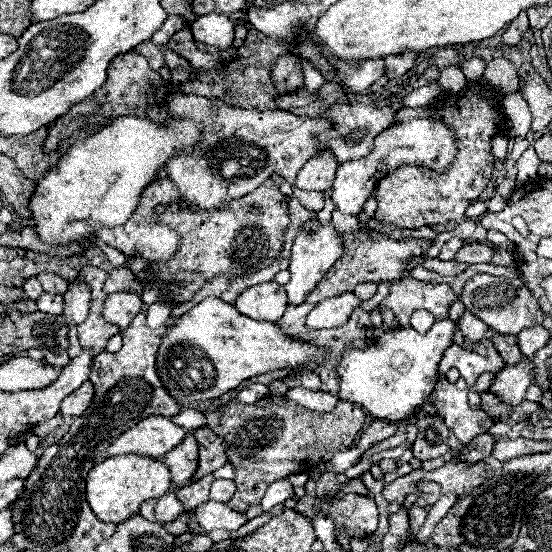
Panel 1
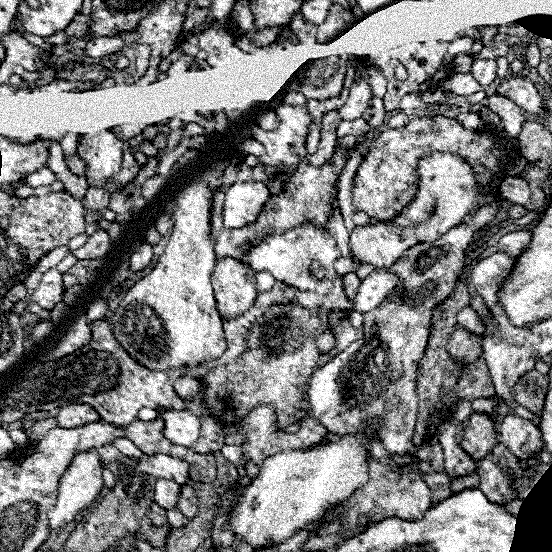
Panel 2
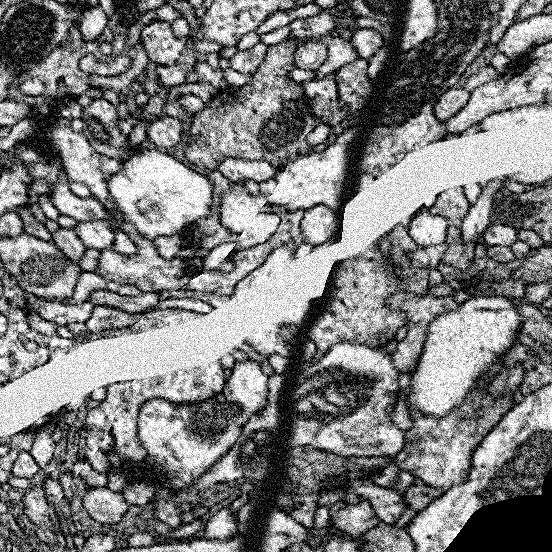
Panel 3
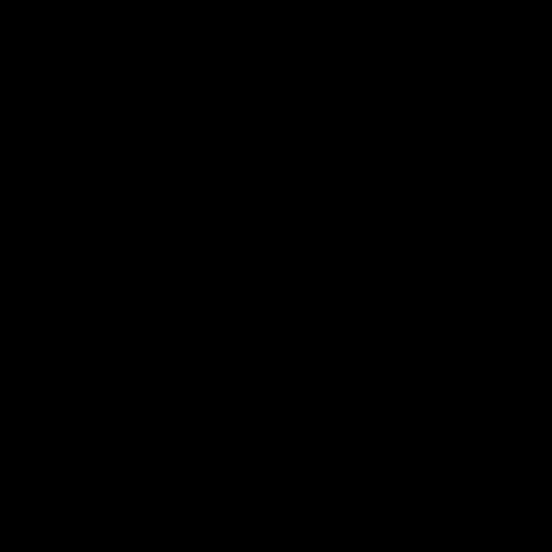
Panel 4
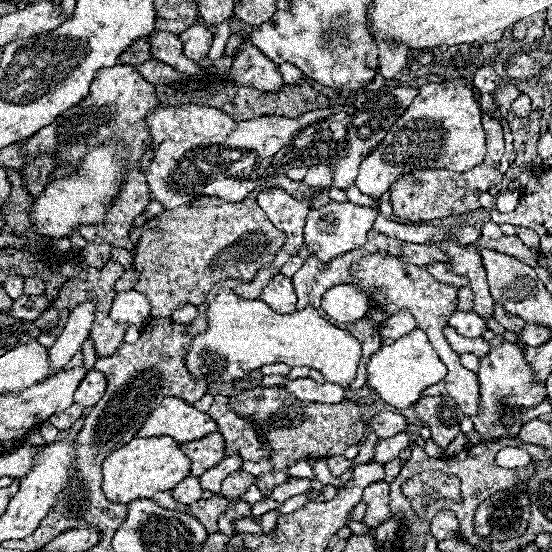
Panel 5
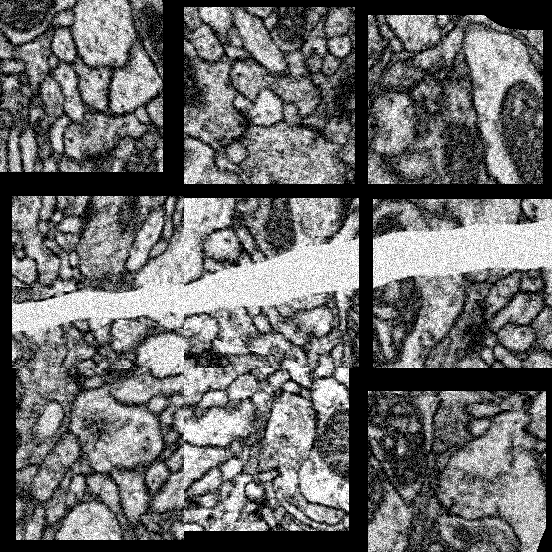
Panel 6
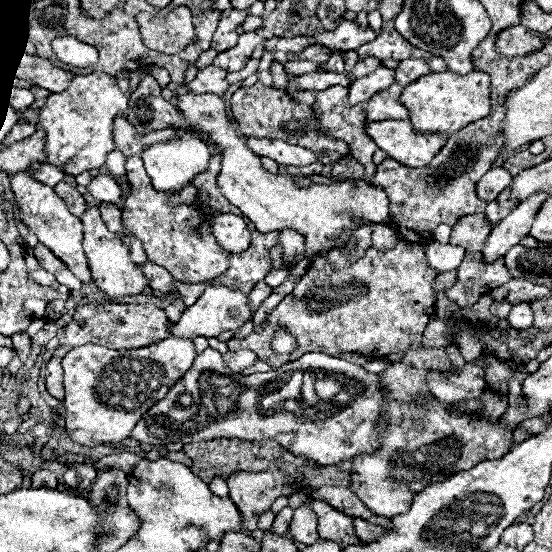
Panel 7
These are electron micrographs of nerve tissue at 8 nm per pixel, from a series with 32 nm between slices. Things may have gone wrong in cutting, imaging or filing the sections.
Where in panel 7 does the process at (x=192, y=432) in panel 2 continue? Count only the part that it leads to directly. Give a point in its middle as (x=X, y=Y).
(x=445, y=256)

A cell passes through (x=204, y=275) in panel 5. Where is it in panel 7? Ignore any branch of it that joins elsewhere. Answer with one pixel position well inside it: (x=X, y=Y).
(x=380, y=304)

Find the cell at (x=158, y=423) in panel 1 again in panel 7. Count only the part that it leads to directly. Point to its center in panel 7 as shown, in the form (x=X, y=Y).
(x=413, y=149)

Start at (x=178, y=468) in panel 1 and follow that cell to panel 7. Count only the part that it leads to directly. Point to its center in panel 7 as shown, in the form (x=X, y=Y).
(x=384, y=104)

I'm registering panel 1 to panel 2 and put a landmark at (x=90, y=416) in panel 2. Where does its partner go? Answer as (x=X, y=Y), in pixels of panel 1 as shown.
(x=84, y=388)

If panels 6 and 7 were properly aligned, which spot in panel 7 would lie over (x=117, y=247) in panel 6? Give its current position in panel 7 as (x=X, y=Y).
(x=264, y=124)

